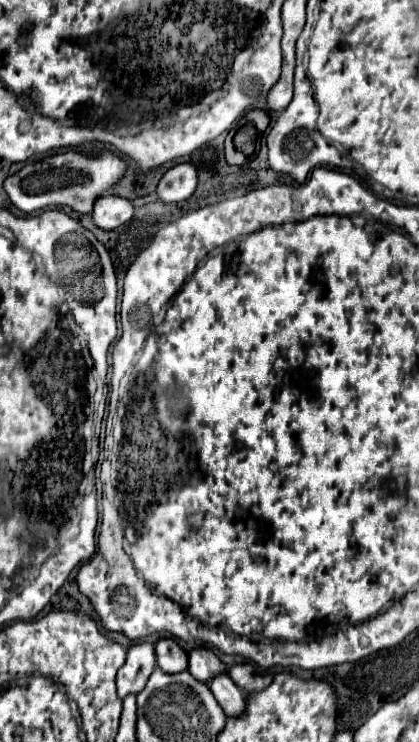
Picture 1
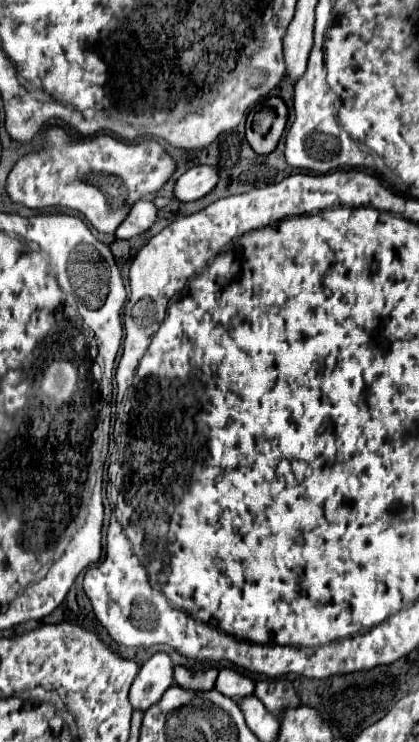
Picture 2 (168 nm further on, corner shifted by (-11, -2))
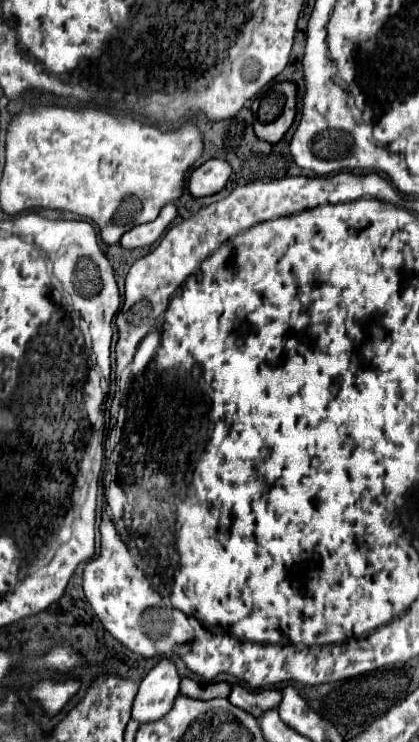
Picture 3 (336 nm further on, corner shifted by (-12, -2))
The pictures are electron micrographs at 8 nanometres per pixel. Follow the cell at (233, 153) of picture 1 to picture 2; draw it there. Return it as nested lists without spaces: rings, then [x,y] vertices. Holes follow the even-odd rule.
[[[277,103],[277,115],[275,115],[273,125],[269,127],[269,133],[267,135],[259,135],[257,131],[253,131],[253,127],[249,123],[247,125],[247,133],[245,133],[247,135],[247,143],[251,145],[251,149],[255,153],[269,155],[277,147],[277,141],[279,141],[283,129],[285,129],[285,125],[287,125],[287,107]]]

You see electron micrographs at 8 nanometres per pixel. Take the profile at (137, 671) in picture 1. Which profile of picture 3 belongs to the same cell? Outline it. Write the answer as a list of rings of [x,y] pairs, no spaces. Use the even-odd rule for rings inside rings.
[[[162,659],[140,683],[134,699],[132,719],[140,725],[162,719],[180,693],[180,675],[170,659]]]

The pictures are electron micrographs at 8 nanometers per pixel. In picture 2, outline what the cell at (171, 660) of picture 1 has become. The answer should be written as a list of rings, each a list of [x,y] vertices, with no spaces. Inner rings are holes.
[[[183,665],[175,667],[175,681],[179,687],[195,689],[195,691],[207,691],[213,689],[213,683],[217,679],[217,669],[187,669]]]

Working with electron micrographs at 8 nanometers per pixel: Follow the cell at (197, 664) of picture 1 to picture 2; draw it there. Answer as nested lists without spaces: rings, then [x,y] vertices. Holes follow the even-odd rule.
[[[219,669],[215,689],[229,699],[243,699],[247,695],[253,695],[253,681],[235,669]]]

